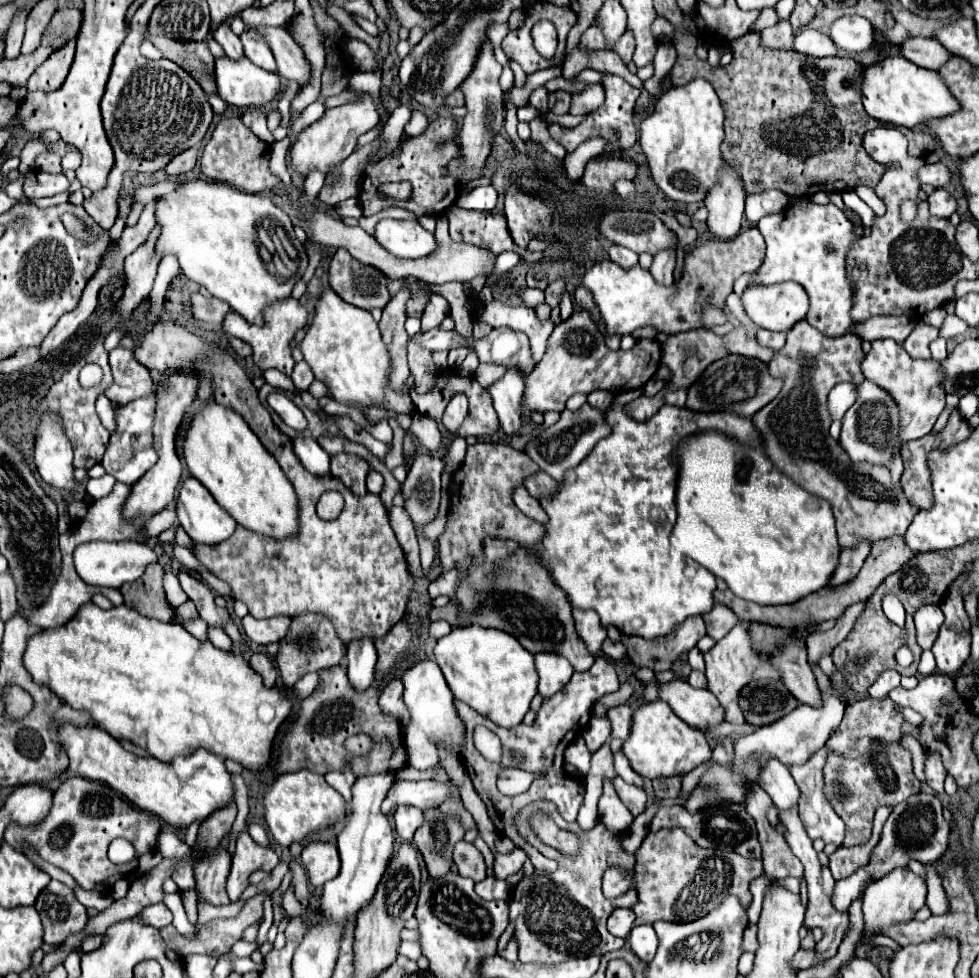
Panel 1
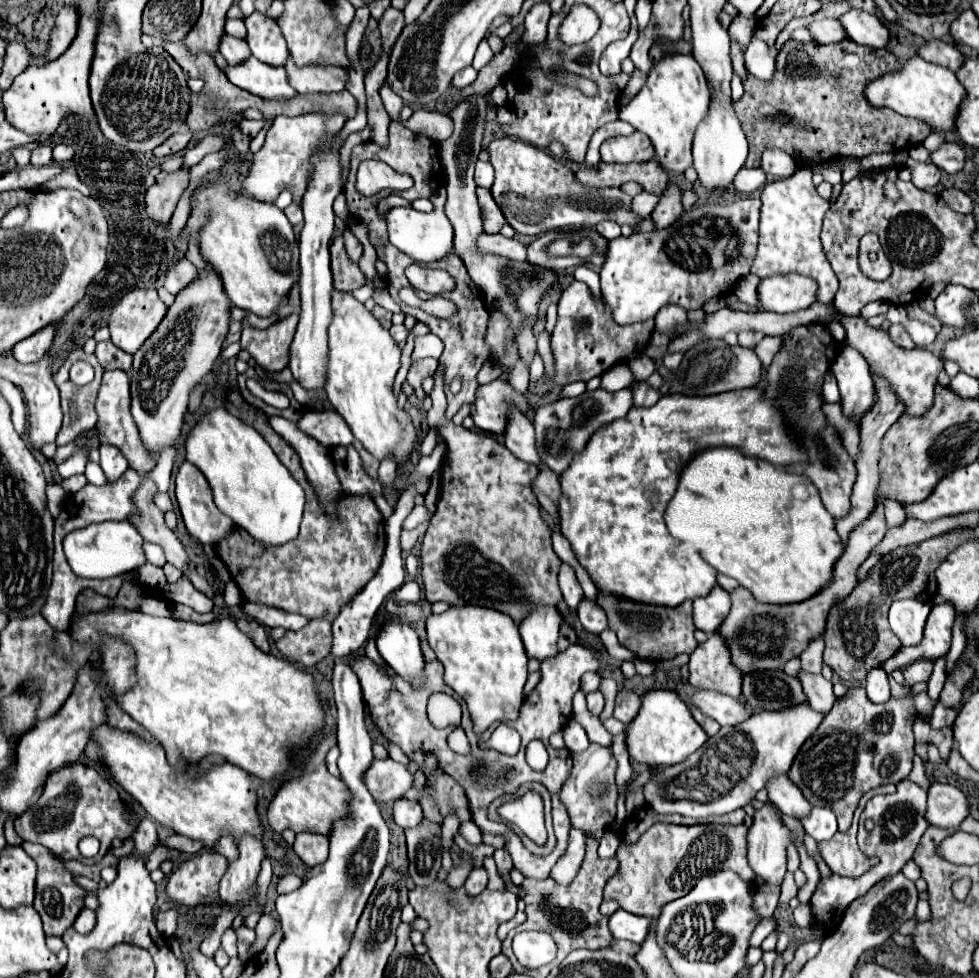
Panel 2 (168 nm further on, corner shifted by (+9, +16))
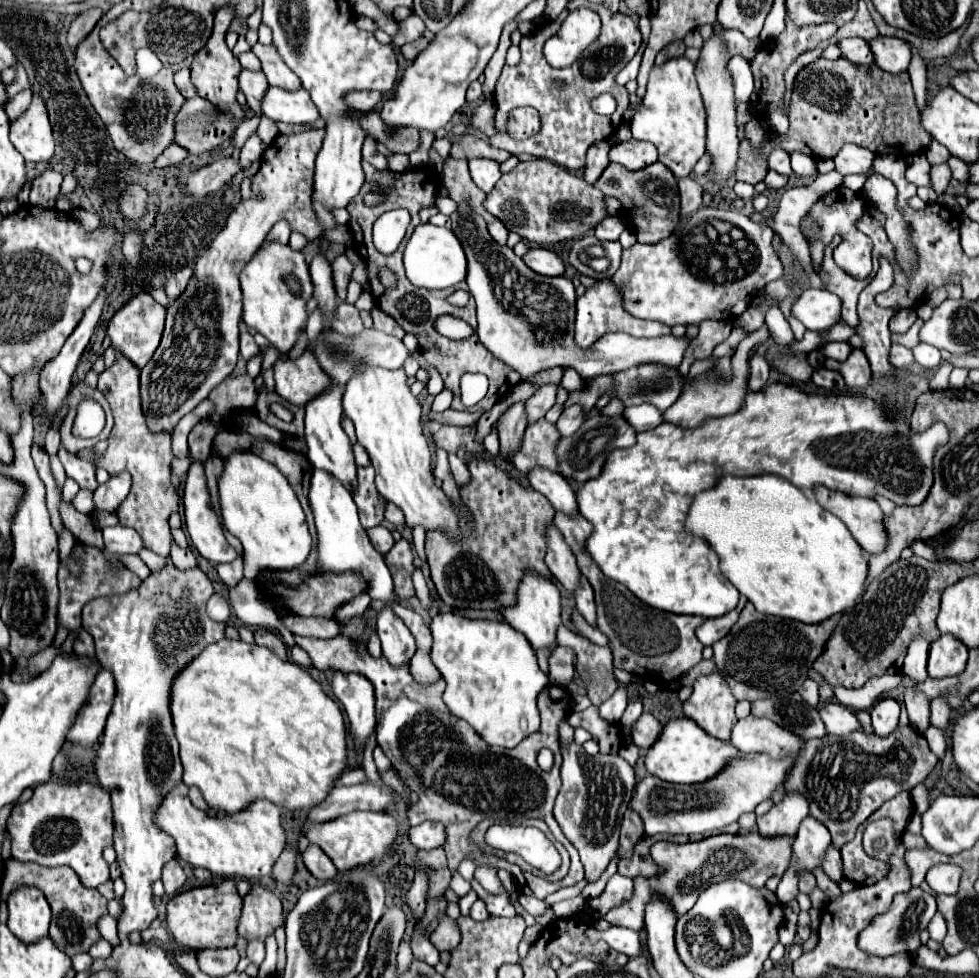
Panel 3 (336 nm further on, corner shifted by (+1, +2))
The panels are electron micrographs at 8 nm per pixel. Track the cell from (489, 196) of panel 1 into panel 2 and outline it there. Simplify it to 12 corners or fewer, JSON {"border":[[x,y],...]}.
{"border":[[477,161],[475,182],[491,188],[493,167],[489,161]]}

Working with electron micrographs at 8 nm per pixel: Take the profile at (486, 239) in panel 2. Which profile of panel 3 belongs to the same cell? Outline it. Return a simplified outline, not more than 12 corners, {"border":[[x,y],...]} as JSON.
{"border":[[529,248],[523,262],[541,276],[561,276],[561,258],[547,248]]}

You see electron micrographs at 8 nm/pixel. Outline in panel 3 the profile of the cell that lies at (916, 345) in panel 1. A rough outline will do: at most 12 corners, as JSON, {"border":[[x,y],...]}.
{"border":[[891,346],[891,364],[895,368],[907,368],[913,362],[909,348]]}

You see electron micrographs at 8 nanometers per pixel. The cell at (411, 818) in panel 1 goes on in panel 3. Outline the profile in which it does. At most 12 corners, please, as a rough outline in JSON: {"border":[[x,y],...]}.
{"border":[[439,822],[409,828],[409,840],[419,850],[443,846]]}

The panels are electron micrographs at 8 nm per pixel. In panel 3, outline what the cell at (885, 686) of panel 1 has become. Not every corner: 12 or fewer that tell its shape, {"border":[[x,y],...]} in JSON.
{"border":[[881,698],[871,708],[875,734],[899,724],[899,702]]}

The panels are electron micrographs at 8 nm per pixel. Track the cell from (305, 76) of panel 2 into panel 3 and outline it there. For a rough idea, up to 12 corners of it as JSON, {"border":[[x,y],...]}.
{"border":[[353,90],[343,96],[351,110],[377,108],[383,94]]}

